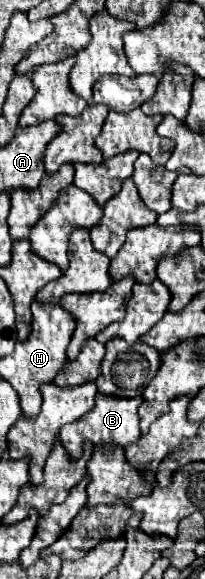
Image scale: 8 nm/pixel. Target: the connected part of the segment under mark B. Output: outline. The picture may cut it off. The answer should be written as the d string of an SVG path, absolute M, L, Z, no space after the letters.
M96 394L96 406L84 414L78 422L72 422L60 430L60 440L66 446L68 454L72 458L78 458L82 454L82 442L92 440L98 442L116 442L120 446L126 446L130 442L136 442L140 436L140 418L138 418L138 406L144 398L112 398L112 394Z

